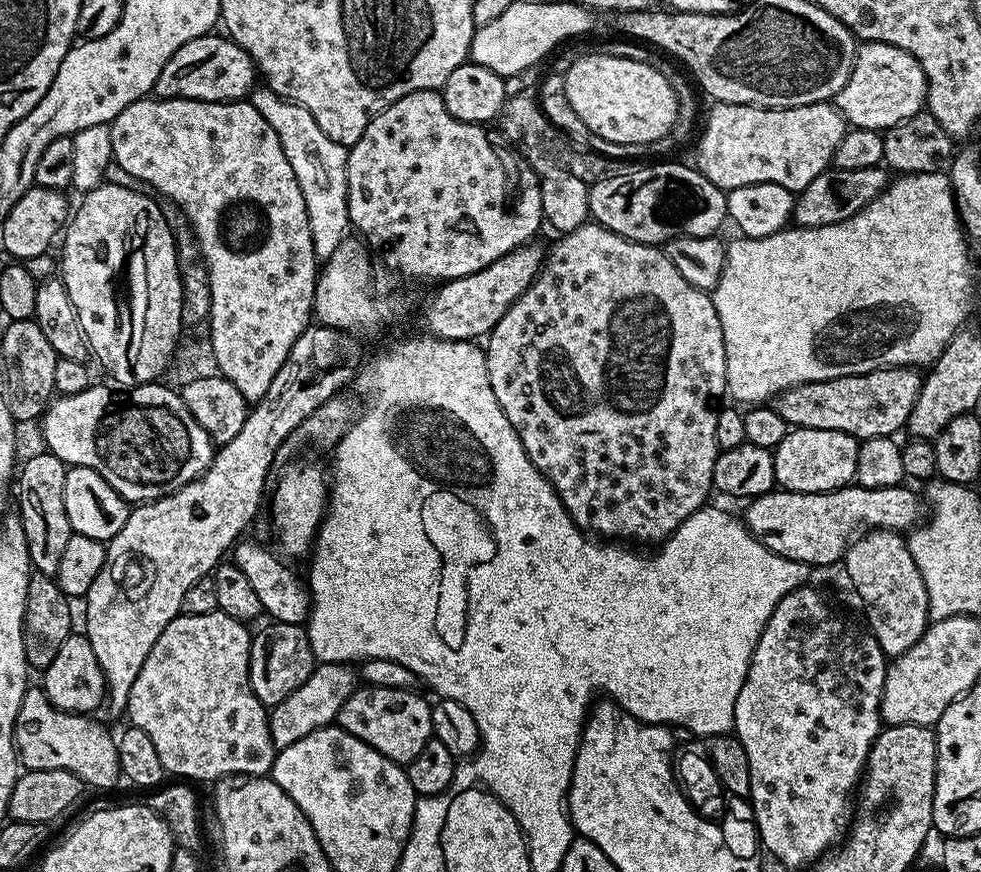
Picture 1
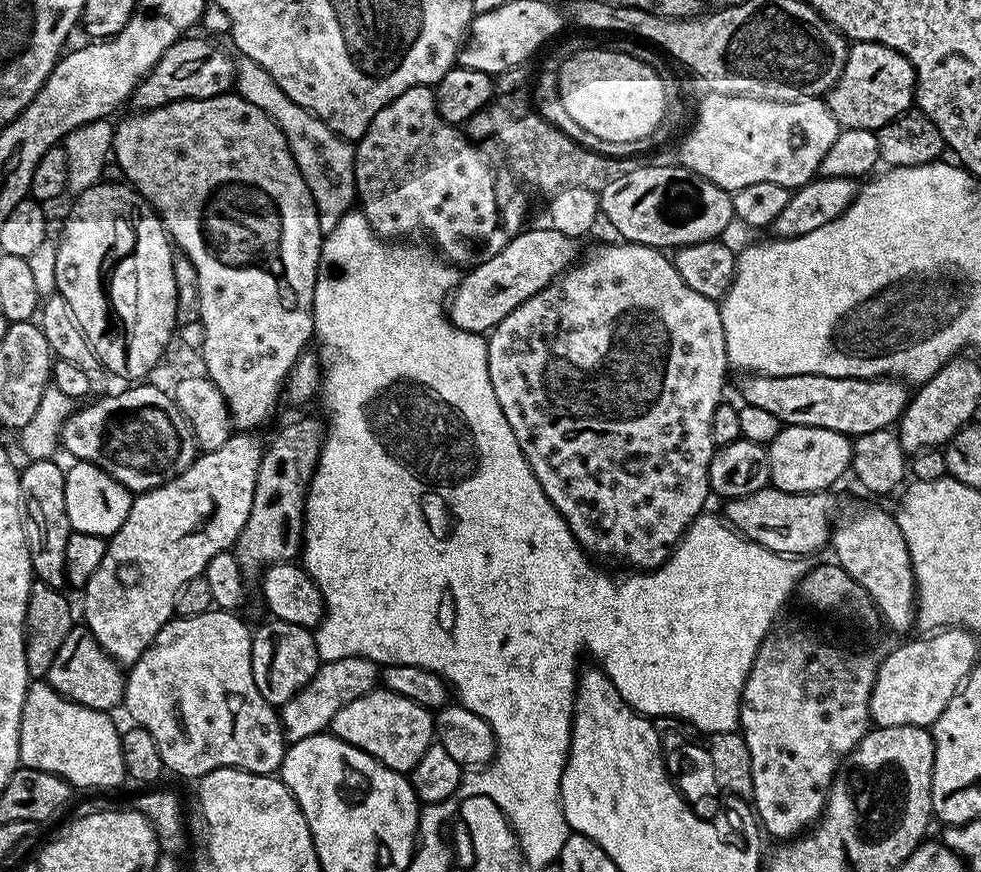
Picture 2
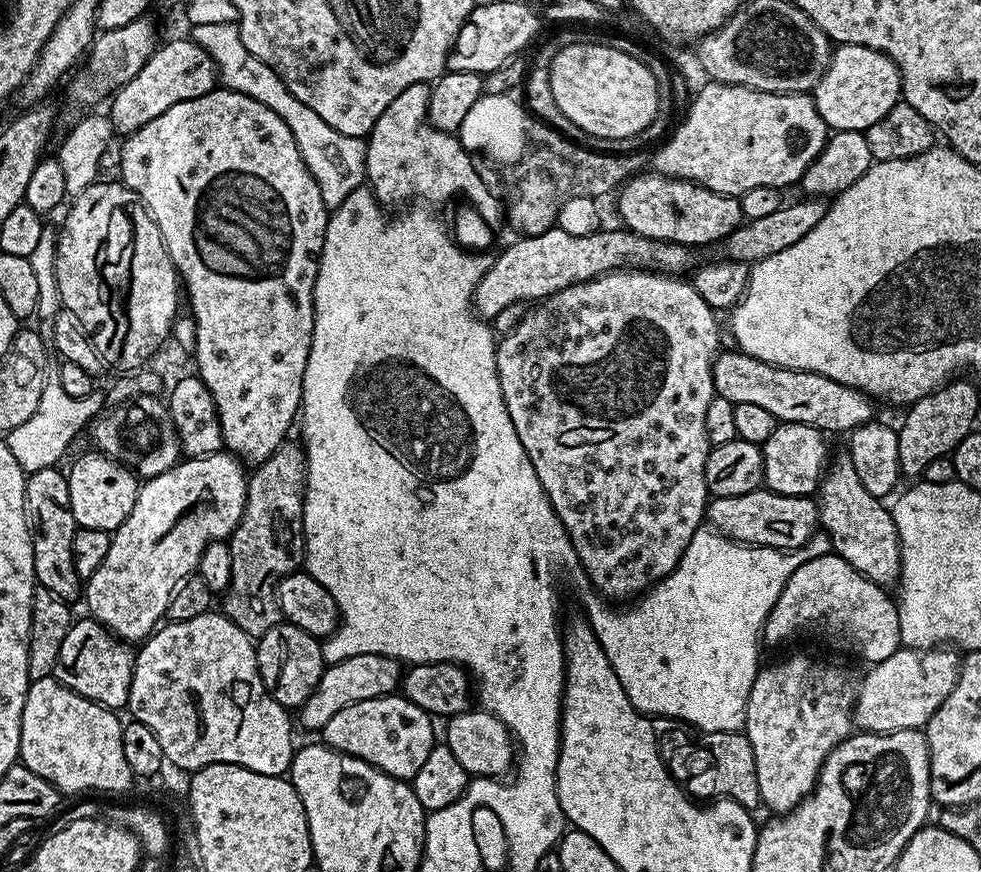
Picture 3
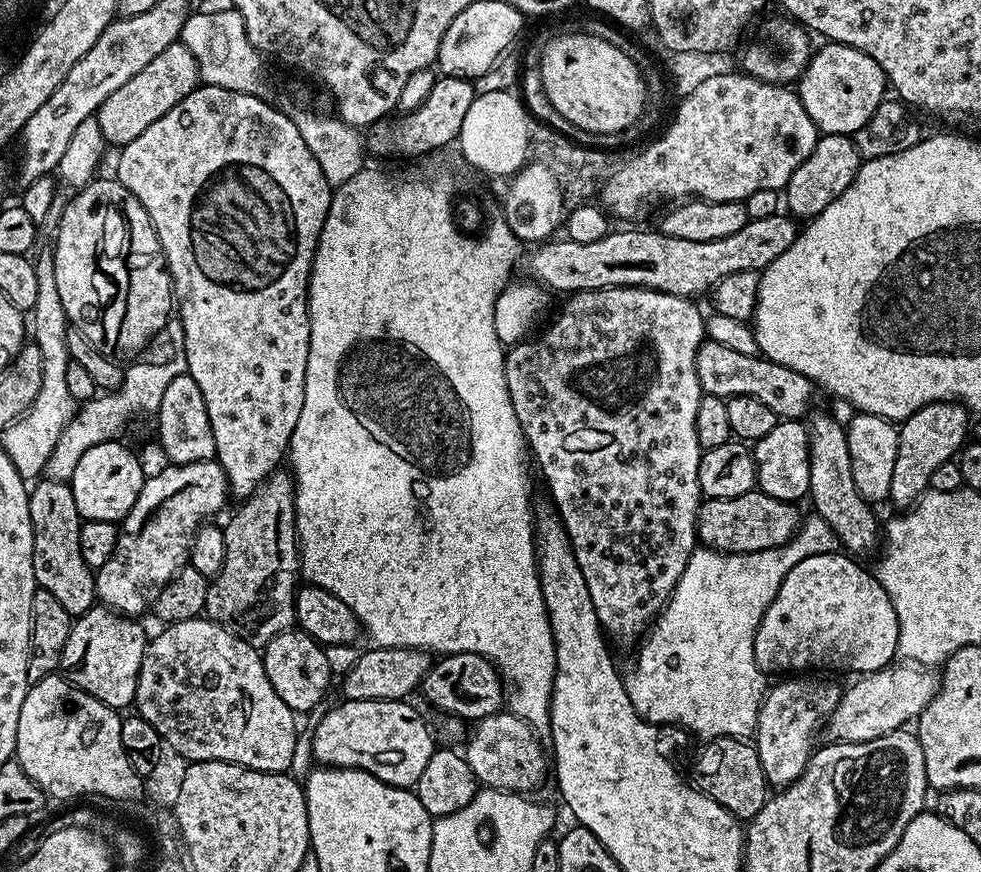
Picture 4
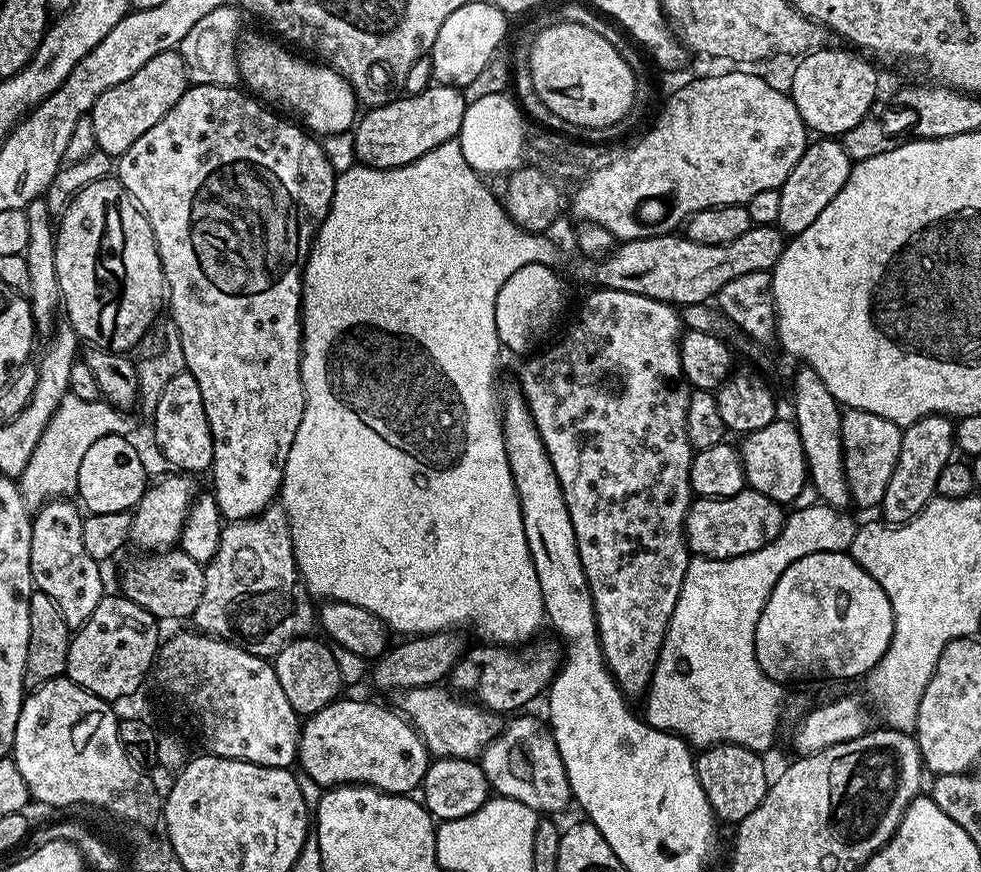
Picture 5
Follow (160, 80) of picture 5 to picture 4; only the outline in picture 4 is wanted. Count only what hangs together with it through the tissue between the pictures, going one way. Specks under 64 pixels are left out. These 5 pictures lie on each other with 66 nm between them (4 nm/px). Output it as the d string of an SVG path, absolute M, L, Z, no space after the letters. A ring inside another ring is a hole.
M177 42L166 46L150 66L142 66L130 82L125 82L123 86L118 86L106 102L100 104L100 109L96 112L96 120L102 130L102 138L108 146L123 146L134 142L146 126L158 122L162 114L166 114L182 98L186 98L201 83L198 62L194 54L190 54L188 47L183 42Z

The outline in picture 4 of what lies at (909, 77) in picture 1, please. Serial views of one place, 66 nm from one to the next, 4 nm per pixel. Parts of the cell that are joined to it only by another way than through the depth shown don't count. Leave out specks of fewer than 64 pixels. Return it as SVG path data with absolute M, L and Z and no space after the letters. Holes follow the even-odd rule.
M831 42L821 45L813 51L812 61L798 81L800 101L821 133L852 136L866 126L874 110L886 99L884 71L870 54L862 54L862 50Z

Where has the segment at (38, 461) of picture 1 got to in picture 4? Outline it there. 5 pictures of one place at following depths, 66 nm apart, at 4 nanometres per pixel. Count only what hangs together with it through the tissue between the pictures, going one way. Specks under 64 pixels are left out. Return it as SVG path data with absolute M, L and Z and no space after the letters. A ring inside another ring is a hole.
M41 478L31 485L28 493L30 522L34 538L34 578L37 585L58 598L62 610L74 618L86 614L97 603L96 577L93 569L82 558L78 534L82 517L74 506L71 483Z

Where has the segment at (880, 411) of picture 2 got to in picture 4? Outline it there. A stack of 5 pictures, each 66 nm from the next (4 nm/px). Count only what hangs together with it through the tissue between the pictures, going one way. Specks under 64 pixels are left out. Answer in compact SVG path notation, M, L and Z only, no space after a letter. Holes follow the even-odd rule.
M708 338L700 345L696 355L696 373L703 395L758 398L762 406L770 406L777 418L785 420L800 420L809 415L808 403L811 402L814 391L812 380L798 374L792 368L782 366L773 360L766 360L759 354L751 356L748 352L739 352L728 344L719 344L718 341Z

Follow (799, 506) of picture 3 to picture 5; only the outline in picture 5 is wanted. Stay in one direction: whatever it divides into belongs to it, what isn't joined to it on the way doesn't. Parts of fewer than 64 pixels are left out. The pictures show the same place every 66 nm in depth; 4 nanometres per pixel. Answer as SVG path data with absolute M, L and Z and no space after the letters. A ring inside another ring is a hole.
M745 487L743 492L730 498L693 499L684 519L684 539L688 541L688 551L693 557L705 560L729 560L742 554L754 554L762 550L778 534L784 525L785 509L778 502L766 498Z

